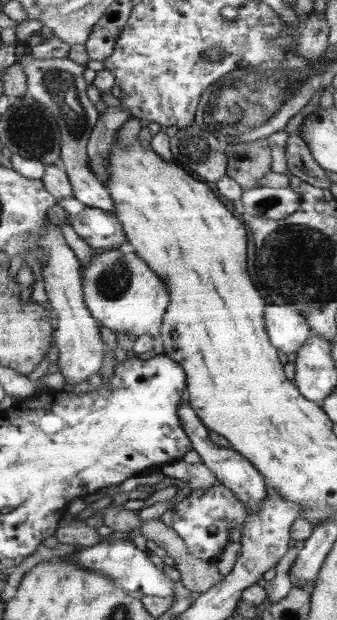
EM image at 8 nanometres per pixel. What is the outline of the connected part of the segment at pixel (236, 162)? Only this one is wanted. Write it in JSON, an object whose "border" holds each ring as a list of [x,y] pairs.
{"border":[[[269,138],[236,145],[227,143],[225,154],[227,175],[244,190],[258,188],[259,180],[272,171],[271,165],[274,164]]]}

